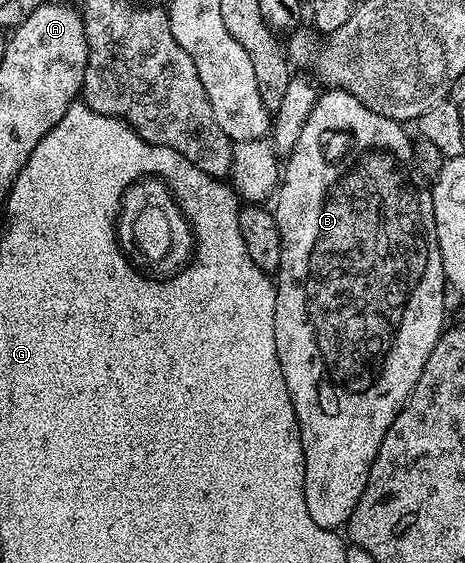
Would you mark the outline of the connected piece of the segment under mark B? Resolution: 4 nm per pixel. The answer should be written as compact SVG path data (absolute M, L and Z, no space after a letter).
M328 91L323 94L323 104L336 105L332 109L332 113L336 117L344 116L344 121L317 121L311 119L302 127L302 133L298 137L296 148L292 153L288 154L282 165L282 176L279 179L279 186L274 194L274 212L276 214L276 222L278 223L278 231L282 239L282 259L280 267L274 274L274 284L276 286L276 306L274 307L274 347L278 347L278 363L282 363L282 375L286 379L286 391L290 391L290 399L294 403L294 415L296 421L300 425L300 442L302 443L302 451L304 452L304 490L306 491L306 511L310 515L310 519L314 519L314 523L318 523L318 527L339 530L341 527L347 526L350 515L354 511L354 507L358 507L358 499L362 499L362 491L368 482L370 475L370 467L374 463L374 459L378 455L378 451L382 447L382 439L386 435L386 431L394 423L394 419L400 413L400 407L404 404L405 399L410 395L410 391L418 383L418 379L422 375L422 367L426 367L426 359L430 359L430 351L434 351L434 347L438 343L440 334L446 328L444 322L444 289L446 290L446 278L444 276L444 264L442 263L442 255L438 247L438 235L436 234L436 224L434 223L434 203L432 202L432 190L426 187L425 178L421 177L416 166L412 163L412 143L413 138L408 137L408 133L403 124L389 124L385 118L380 117L376 113L371 113L366 106L356 97L343 91Z

